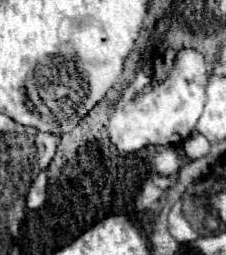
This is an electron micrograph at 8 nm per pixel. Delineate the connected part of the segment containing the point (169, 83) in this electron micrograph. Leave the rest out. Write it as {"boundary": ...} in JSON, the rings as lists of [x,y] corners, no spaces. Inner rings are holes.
{"boundary":[[[192,48],[180,50],[174,68],[170,70],[164,82],[154,84],[148,94],[134,98],[132,102],[118,108],[110,116],[108,124],[110,142],[122,154],[132,154],[146,146],[176,146],[184,142],[196,128],[198,118],[202,116],[206,104],[206,82],[208,82],[208,68],[204,56]]]}

